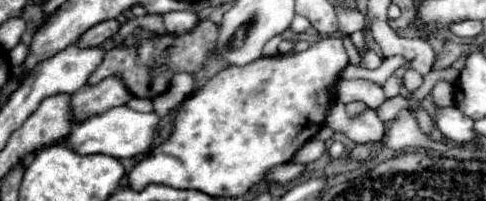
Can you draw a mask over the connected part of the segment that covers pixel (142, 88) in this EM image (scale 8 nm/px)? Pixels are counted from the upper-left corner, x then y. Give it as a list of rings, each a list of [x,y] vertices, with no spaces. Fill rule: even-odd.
[[[201,18],[199,24],[181,34],[163,34],[163,36],[155,36],[149,34],[147,30],[141,30],[137,36],[133,36],[133,44],[131,46],[115,46],[107,52],[103,64],[91,74],[89,84],[99,84],[103,78],[107,76],[119,76],[123,80],[123,84],[129,88],[129,92],[135,98],[157,98],[161,94],[165,94],[171,86],[171,78],[177,72],[199,72],[203,68],[203,64],[217,54],[215,48],[215,40],[217,40],[217,26],[213,20],[209,18]]]

